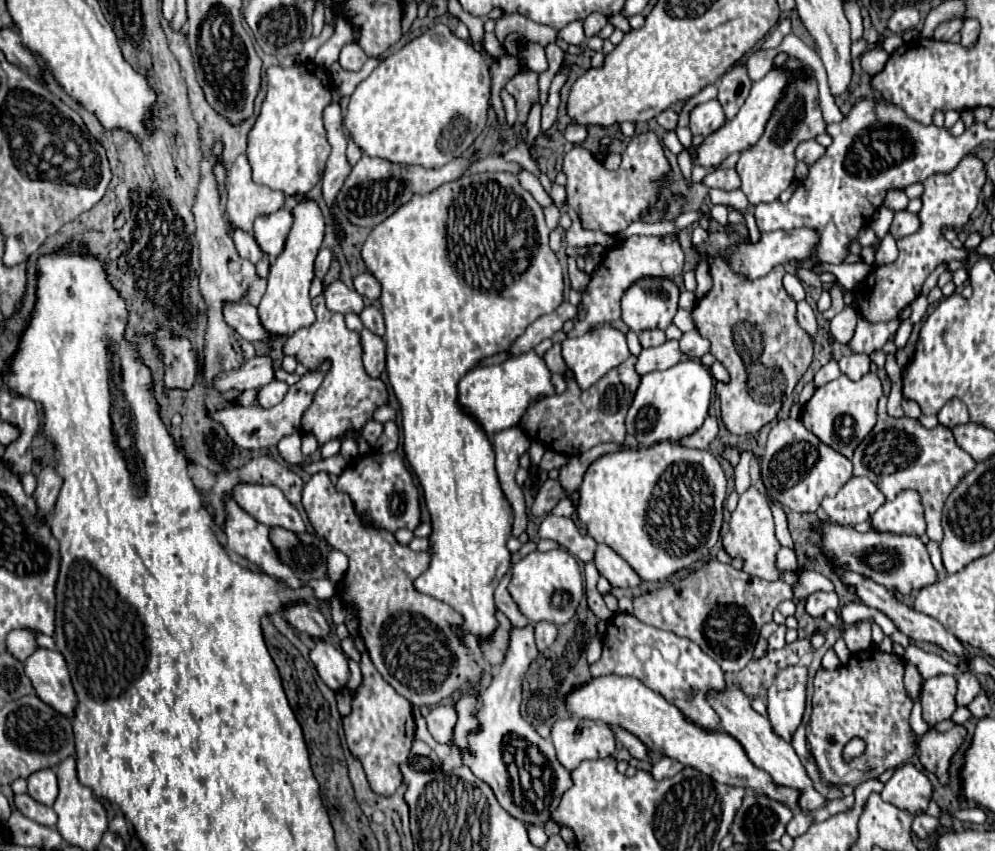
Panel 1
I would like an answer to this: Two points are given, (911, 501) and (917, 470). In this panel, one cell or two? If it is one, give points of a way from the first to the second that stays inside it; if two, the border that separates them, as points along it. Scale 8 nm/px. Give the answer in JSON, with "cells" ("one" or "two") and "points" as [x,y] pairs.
{"cells":"two","points":[[887,500],[894,500],[898,493],[906,489],[918,491],[922,496],[924,506],[927,523],[926,533]]}

